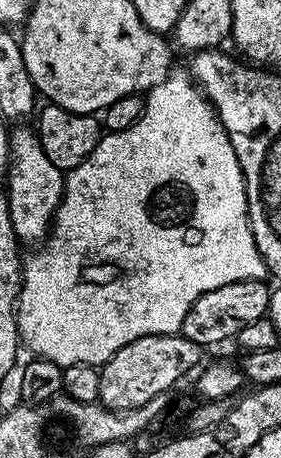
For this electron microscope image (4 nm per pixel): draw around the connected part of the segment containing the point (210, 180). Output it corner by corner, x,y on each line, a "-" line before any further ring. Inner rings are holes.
169,73
163,80
155,83
147,91
144,98
144,110
140,118
130,128
113,134
105,133
100,143
90,152
82,164
67,171
64,180
64,195
56,217
52,220
52,228
39,248
22,262
22,285
16,308
16,323
20,329
23,345
28,346
37,358
45,358
61,368
70,364
90,364
101,367
118,352
118,348
126,348
134,340
147,334
178,334
182,328
182,320
186,320
186,312
206,292
214,288
222,288
222,284
234,284
242,280
261,281
265,277
264,257
258,252
256,241
248,219
248,197
244,173
238,164
238,156
234,156
234,148
230,144
224,125
212,109
212,103
194,85
187,73

